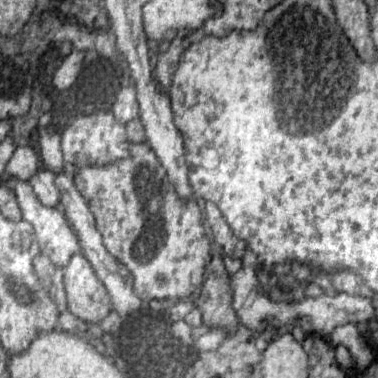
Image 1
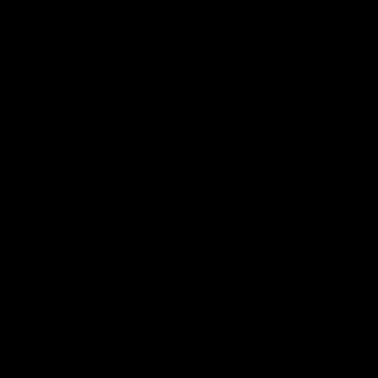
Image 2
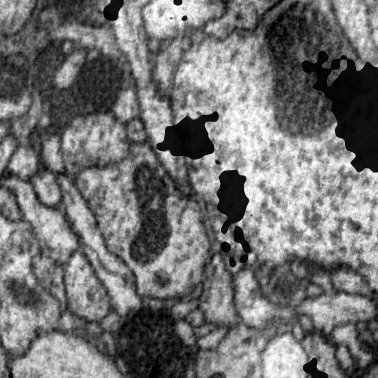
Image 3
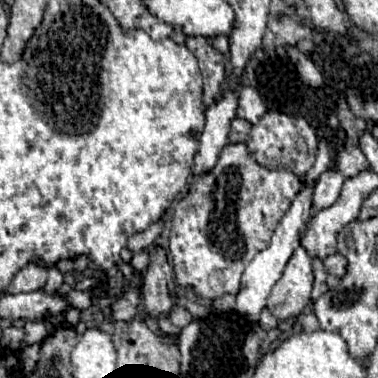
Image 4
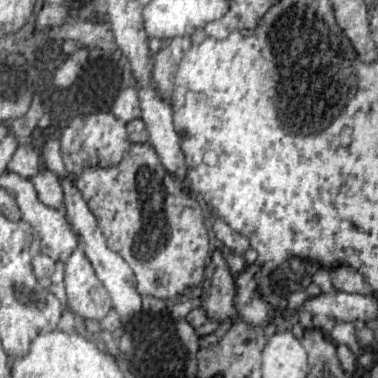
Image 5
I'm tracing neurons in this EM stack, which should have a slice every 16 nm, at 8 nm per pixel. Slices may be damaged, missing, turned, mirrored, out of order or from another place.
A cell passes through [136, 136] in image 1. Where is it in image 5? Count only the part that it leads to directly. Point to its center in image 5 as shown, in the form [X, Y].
[135, 128]

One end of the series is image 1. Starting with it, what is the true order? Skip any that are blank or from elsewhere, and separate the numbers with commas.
1, 3, 5, 4

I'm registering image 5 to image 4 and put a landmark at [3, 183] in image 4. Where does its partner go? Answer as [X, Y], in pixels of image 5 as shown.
[374, 183]

